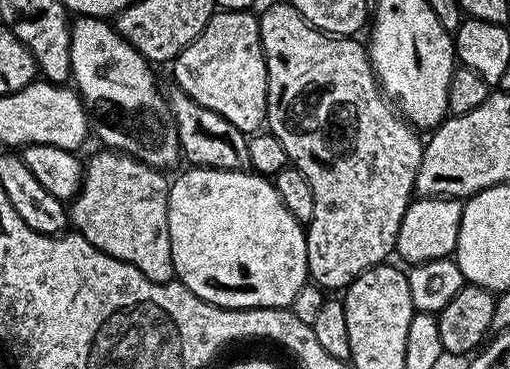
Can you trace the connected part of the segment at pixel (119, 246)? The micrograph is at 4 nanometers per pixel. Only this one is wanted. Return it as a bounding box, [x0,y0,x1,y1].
[71,152,174,282]

